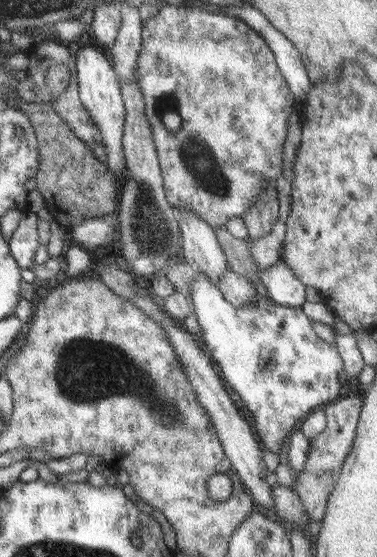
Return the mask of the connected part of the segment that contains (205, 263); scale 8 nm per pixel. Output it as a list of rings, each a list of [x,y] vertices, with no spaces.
[[[181,211],[181,214],[184,235],[182,258],[190,265],[195,264],[199,272],[205,273],[217,285],[228,265],[215,230],[189,211]]]

